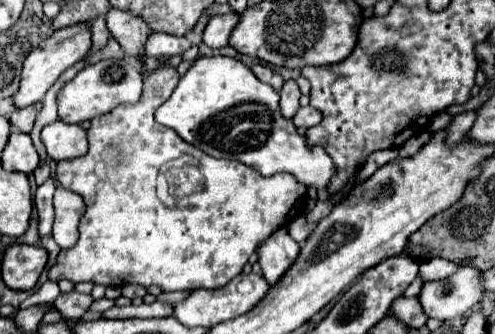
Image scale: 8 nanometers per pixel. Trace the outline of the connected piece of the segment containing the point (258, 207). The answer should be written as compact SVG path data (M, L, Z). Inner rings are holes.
M161 68L153 74L149 74L149 78L145 80L143 84L143 94L139 98L137 104L121 104L117 106L115 110L111 110L109 114L103 114L103 116L97 116L91 120L91 128L89 128L89 152L85 156L79 156L79 158L73 158L73 160L61 160L57 162L57 180L63 188L67 190L73 190L77 192L85 204L87 204L87 210L85 210L85 218L81 218L81 226L79 226L79 240L75 244L75 248L67 248L67 250L61 250L59 256L57 256L57 262L51 266L49 270L49 280L57 282L61 278L67 278L71 282L93 282L93 284L101 284L101 286L122 286L122 282L125 284L141 284L145 288L149 286L159 286L163 292L177 292L177 290L193 290L193 288L221 288L225 286L227 282L231 282L237 274L243 272L243 266L247 264L249 256L255 252L255 248L259 246L259 242L263 242L271 232L275 232L277 228L283 228L287 226L299 212L302 211L307 199L307 190L305 186L297 186L297 182L293 182L293 176L289 174L275 174L275 176L261 176L255 168L249 168L237 160L219 160L219 158L209 158L207 154L201 154L201 150L197 150L195 146L189 146L187 142L183 142L181 138L177 138L177 134L161 124L155 122L155 110L169 98L169 94L173 92L173 88L177 86L179 82L179 76L175 72L175 68ZM183 154L189 154L193 156L197 162L199 162L199 168L201 168L201 174L203 174L203 182L205 182L205 190L197 190L193 192L191 196L185 196L179 200L177 206L165 206L159 198L157 198L157 174L161 170L163 164L183 156Z

